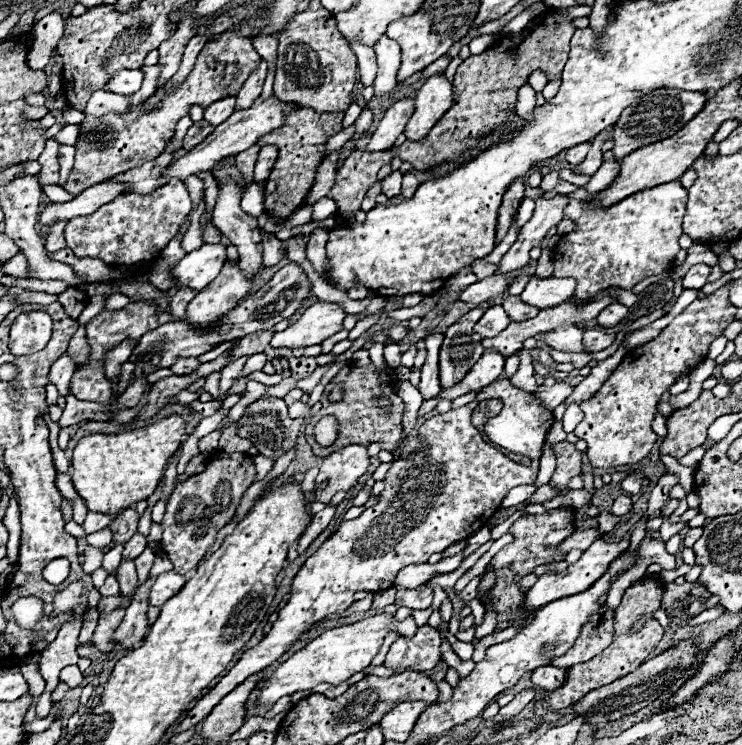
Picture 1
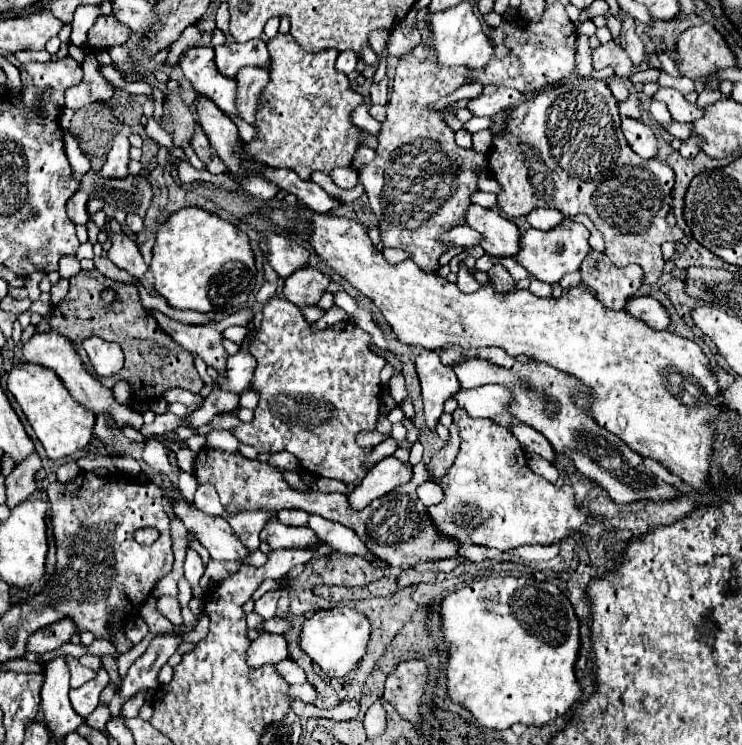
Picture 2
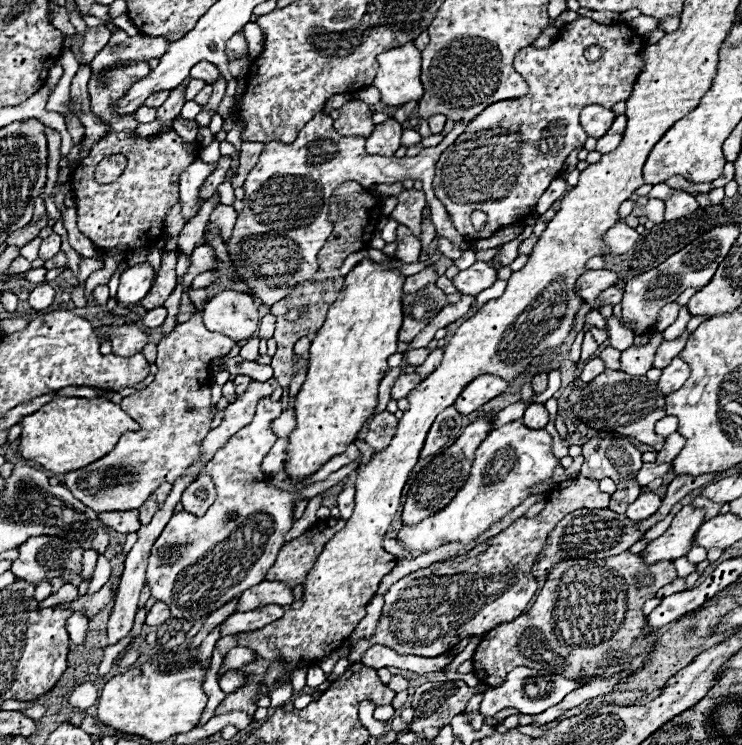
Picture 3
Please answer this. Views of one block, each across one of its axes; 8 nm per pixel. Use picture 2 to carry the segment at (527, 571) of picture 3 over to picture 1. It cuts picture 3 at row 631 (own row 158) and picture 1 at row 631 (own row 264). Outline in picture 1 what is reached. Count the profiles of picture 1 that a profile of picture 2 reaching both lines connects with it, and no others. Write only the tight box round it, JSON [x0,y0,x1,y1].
[384,624,440,672]

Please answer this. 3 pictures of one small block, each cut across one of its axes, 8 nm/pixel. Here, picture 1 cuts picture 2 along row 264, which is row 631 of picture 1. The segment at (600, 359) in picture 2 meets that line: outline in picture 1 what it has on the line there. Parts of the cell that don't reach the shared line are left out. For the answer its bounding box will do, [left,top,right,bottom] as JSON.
[258,614,418,704]

